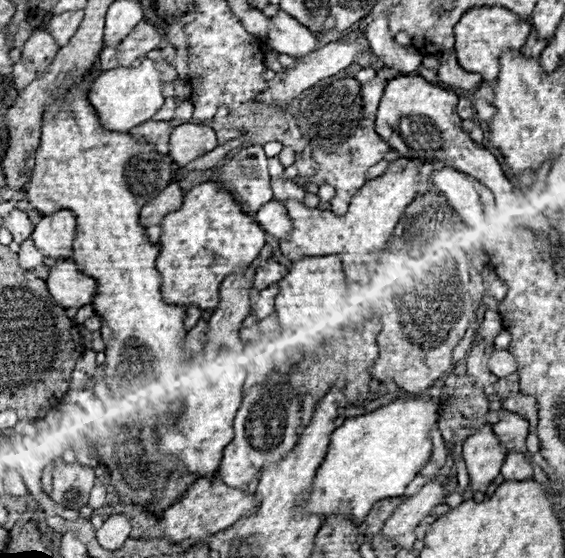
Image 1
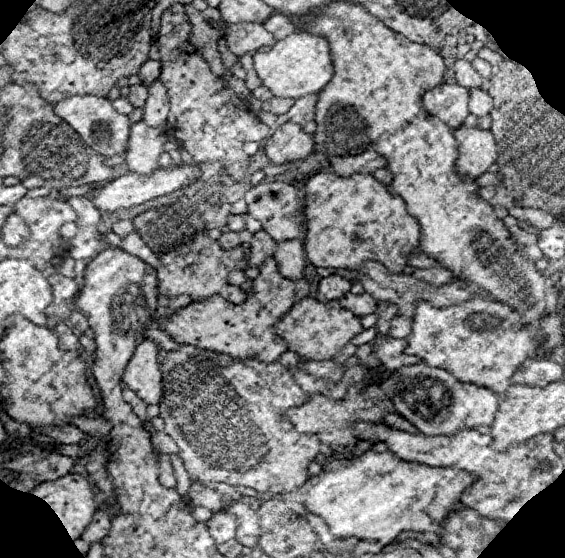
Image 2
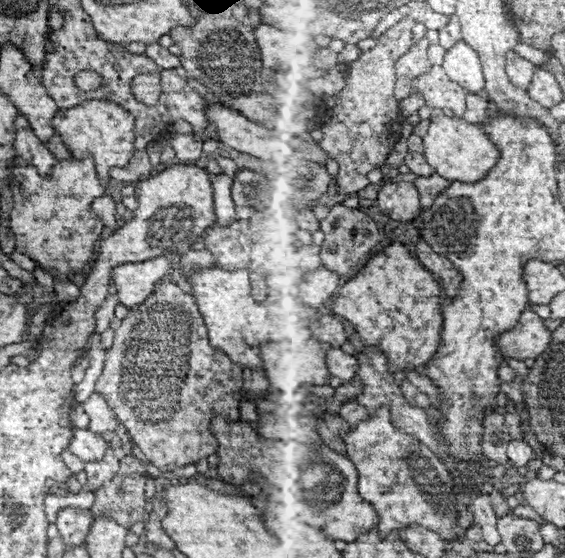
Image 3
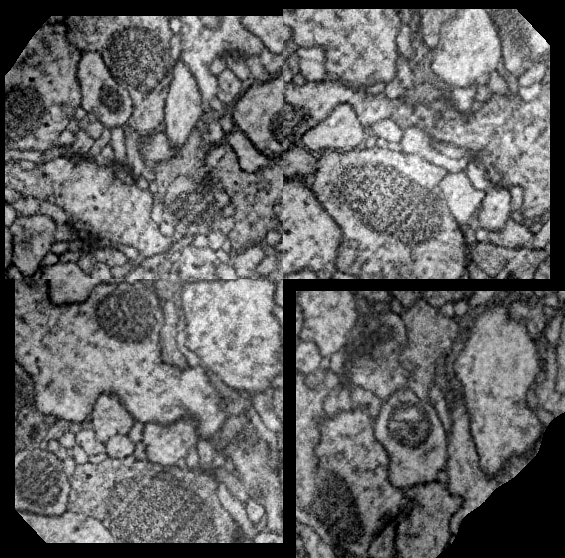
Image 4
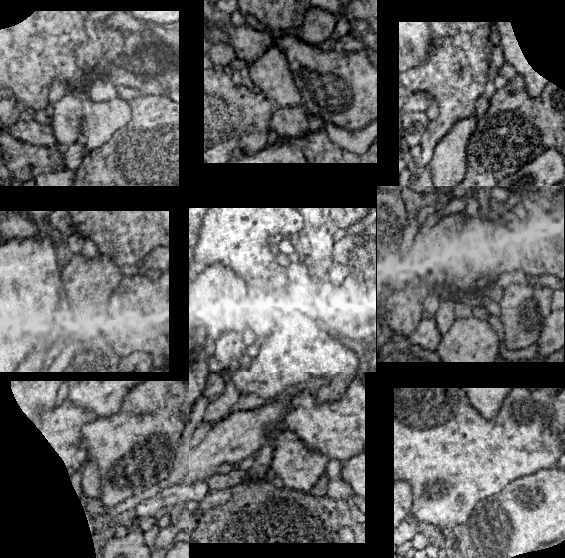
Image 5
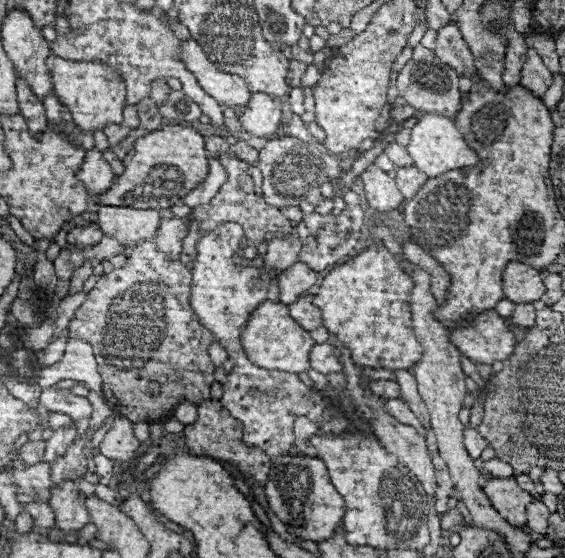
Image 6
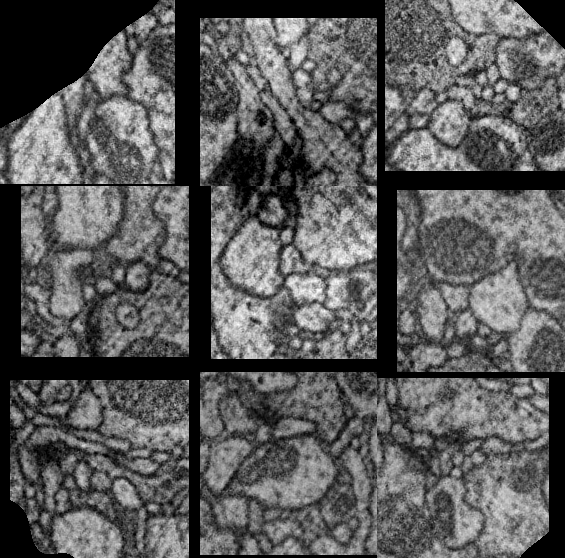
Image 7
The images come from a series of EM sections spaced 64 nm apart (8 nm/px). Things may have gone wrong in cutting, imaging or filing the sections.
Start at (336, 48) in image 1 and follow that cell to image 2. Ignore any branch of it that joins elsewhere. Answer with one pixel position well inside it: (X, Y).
(123, 193)

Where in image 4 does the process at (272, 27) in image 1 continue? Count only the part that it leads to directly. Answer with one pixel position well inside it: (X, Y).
(157, 148)

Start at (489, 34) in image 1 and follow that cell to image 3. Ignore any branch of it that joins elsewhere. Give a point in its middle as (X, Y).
(97, 129)

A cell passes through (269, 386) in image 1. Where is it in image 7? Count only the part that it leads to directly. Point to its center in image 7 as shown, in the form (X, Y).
(121, 147)

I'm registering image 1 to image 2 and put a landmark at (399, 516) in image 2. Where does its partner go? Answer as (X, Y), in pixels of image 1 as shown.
(372, 485)

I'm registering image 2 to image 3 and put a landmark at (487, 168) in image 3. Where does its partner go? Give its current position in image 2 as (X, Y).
(326, 60)

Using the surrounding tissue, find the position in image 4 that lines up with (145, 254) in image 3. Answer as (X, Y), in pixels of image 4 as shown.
(315, 119)

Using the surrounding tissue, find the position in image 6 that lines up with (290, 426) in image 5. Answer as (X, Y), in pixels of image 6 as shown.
(453, 334)

